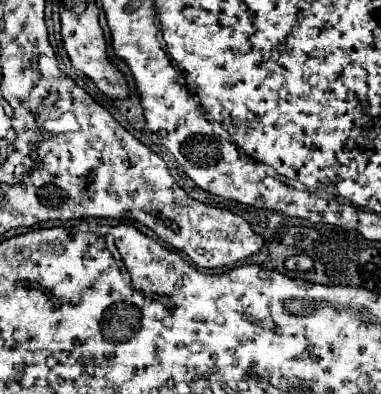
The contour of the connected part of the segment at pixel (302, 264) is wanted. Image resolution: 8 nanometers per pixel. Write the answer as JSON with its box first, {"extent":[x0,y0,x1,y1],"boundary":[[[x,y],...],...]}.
{"extent":[286,254,312,270],"boundary":[[[298,254],[298,256],[290,256],[286,260],[286,266],[288,270],[310,270],[312,268],[312,260],[304,254]]]}

